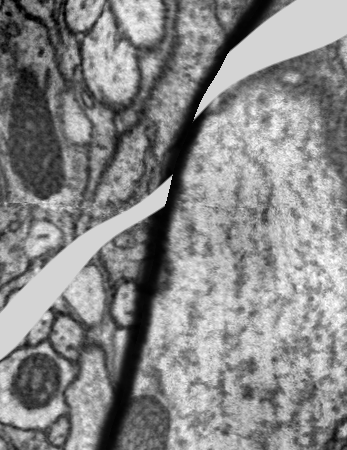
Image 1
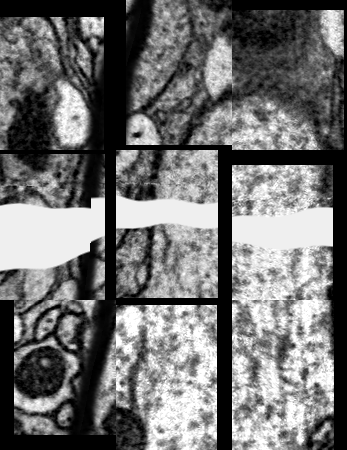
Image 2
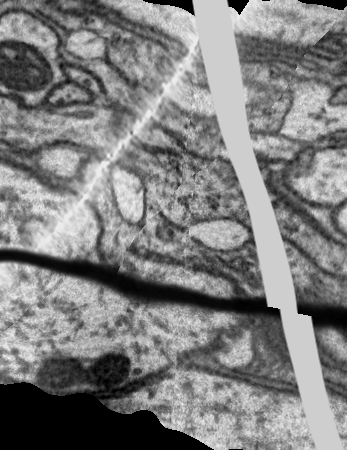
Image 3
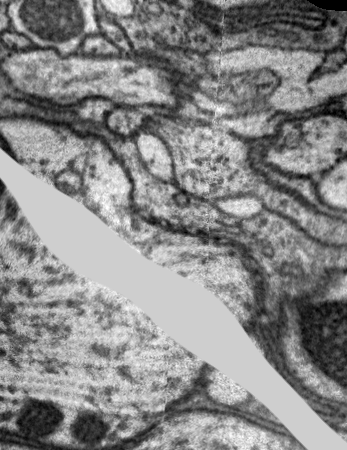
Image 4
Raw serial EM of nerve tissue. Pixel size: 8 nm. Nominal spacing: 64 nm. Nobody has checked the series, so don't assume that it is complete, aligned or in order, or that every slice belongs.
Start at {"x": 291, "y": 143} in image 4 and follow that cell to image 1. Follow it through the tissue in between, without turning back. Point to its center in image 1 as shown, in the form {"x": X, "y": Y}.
{"x": 108, "y": 65}

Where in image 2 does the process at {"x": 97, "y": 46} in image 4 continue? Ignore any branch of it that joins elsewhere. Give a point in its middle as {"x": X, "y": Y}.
{"x": 71, "y": 324}

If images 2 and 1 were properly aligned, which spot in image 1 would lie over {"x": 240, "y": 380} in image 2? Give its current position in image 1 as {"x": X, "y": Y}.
{"x": 265, "y": 380}

